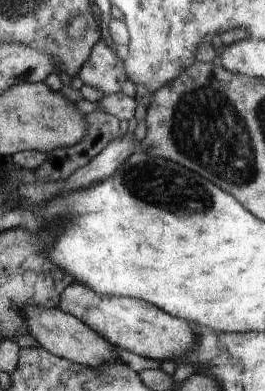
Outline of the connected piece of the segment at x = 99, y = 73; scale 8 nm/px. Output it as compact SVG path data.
M103 37L93 46L77 76L85 86L97 89L103 95L121 92L121 85L127 81L124 61L107 45Z

